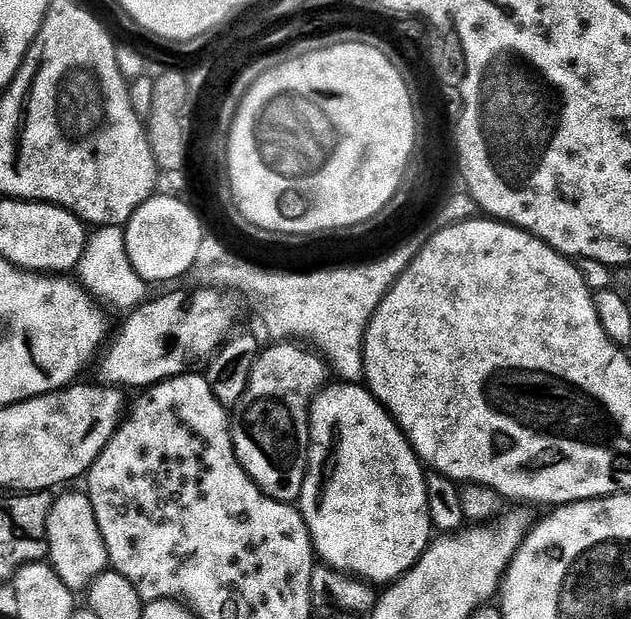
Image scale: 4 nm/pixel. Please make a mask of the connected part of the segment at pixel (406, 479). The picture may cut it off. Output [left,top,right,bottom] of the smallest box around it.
[297,382,433,585]

